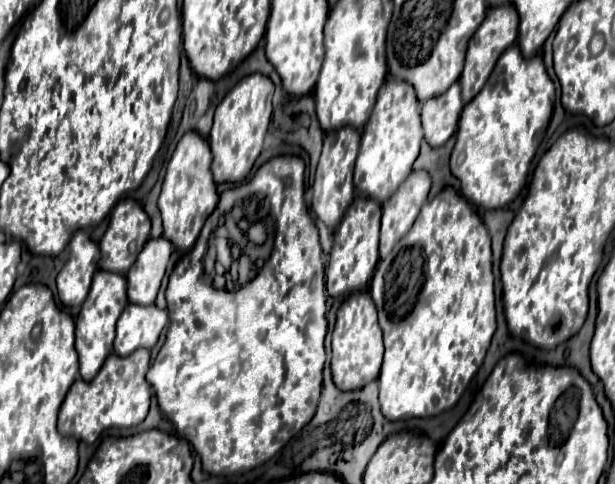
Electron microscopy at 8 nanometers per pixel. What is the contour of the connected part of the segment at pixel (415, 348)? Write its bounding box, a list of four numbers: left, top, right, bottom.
[370,188,496,420]

